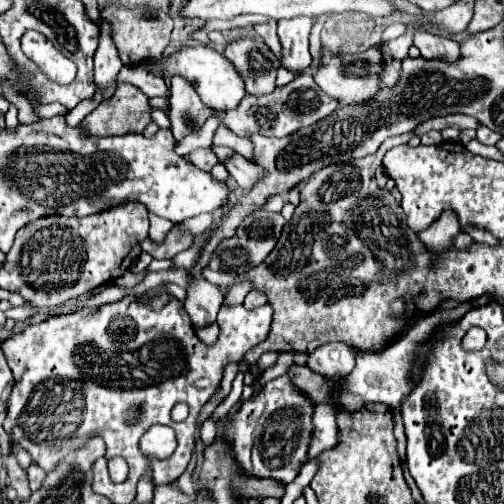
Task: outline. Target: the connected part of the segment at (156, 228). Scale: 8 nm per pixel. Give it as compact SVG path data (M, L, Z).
M150 215L150 237L152 237L152 241L158 241L158 243L164 241L168 229L172 229L172 223L168 219Z

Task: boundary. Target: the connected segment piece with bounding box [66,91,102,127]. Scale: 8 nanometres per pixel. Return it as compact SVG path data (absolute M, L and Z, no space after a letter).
M96 91L96 95L94 95L94 101L88 101L88 103L80 103L80 107L76 107L76 109L72 109L68 115L66 115L66 123L70 127L76 127L98 103L102 103L102 95L100 95L100 91Z

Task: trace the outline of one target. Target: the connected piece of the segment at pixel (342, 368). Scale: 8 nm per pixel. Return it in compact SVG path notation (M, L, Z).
M328 343L308 355L308 367L328 379L344 379L352 371L352 349L344 343Z

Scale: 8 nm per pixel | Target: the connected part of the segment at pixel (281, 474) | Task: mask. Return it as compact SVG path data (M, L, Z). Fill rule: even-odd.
M288 375L268 381L256 397L250 397L250 401L264 401L260 405L264 409L252 433L252 451L250 451L248 467L240 465L238 469L240 473L250 477L268 477L280 481L282 485L288 485L296 479L296 473L300 473L300 467L308 453L312 415L314 415L312 401L306 395L292 389L292 381Z

